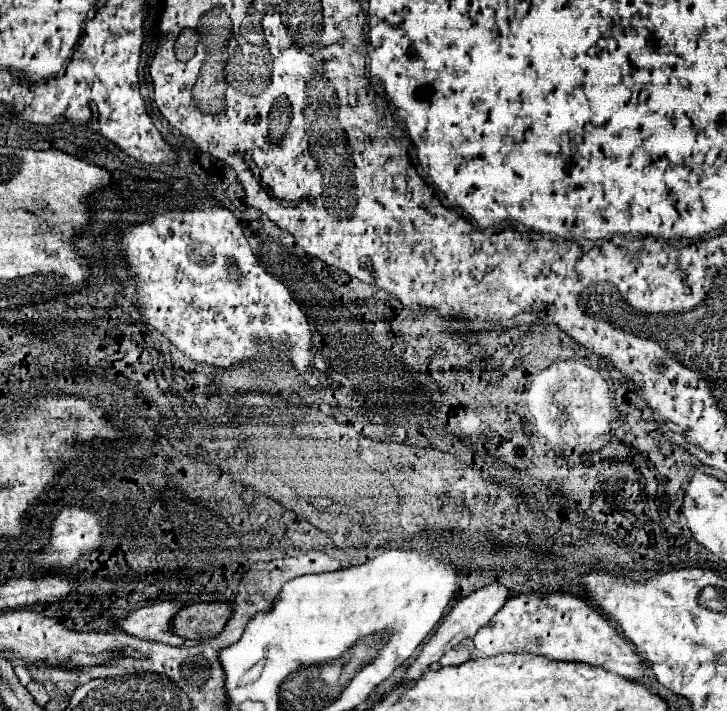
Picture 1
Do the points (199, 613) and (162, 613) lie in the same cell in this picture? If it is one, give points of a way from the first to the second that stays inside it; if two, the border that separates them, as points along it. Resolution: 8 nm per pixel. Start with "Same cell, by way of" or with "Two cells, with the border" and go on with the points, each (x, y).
Two cells, with the border (184, 605), (184, 608), (181, 608), (174, 618), (171, 618), (171, 626), (172, 631), (177, 636), (186, 640)

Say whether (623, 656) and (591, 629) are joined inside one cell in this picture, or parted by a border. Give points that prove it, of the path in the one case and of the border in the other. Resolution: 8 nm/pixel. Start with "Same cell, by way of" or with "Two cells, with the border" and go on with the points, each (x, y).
Same cell, by way of (605, 647)

